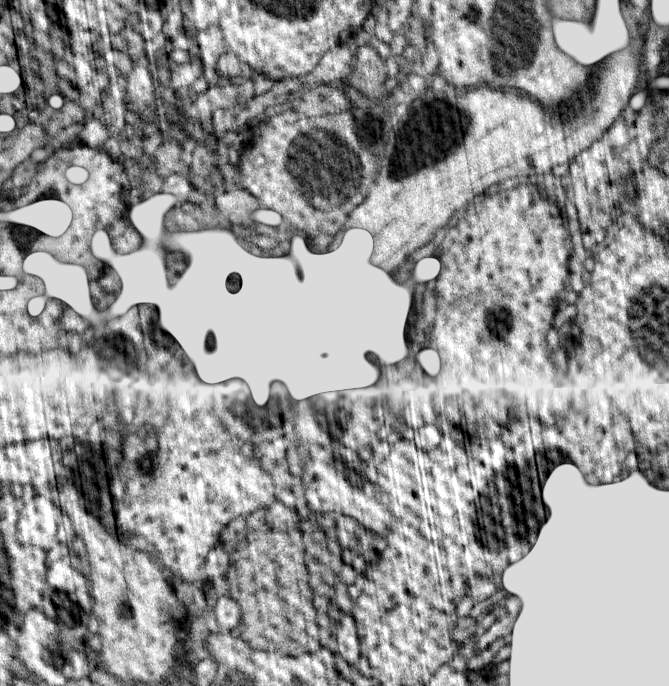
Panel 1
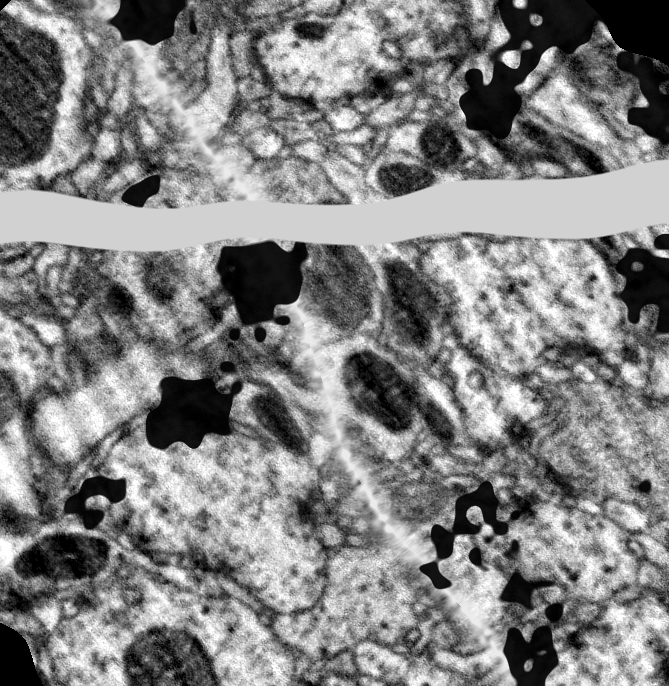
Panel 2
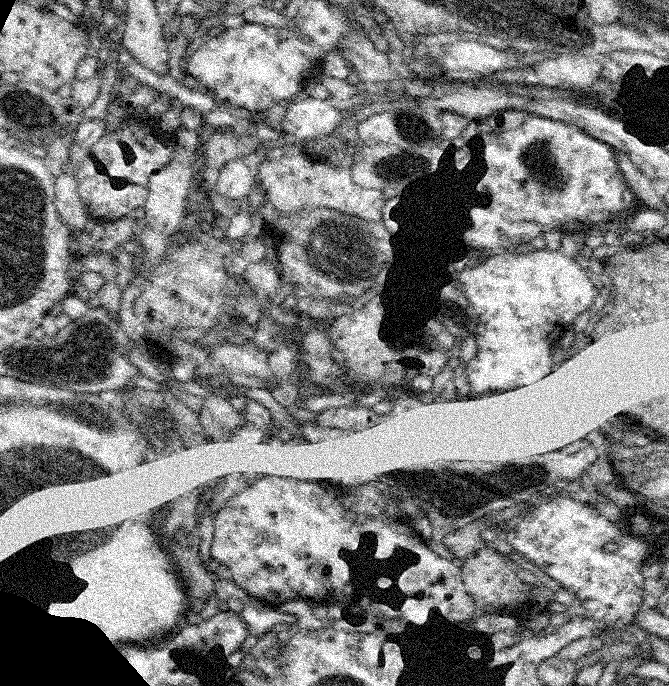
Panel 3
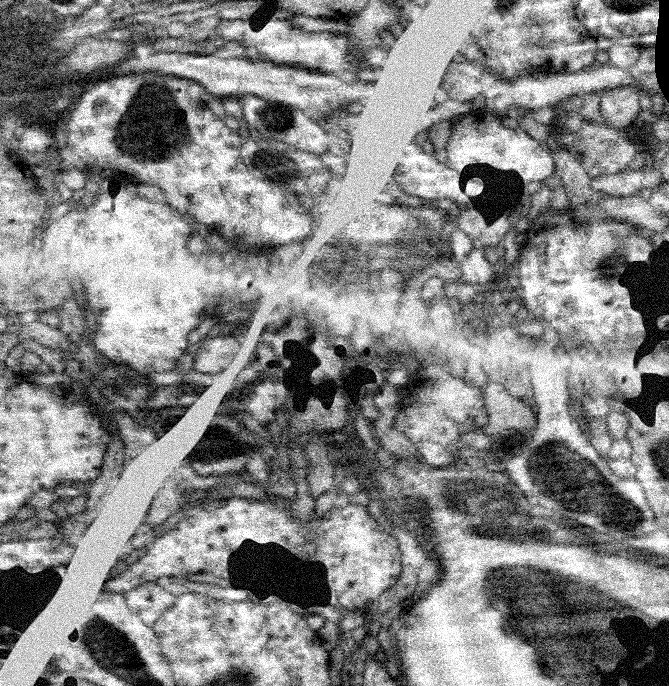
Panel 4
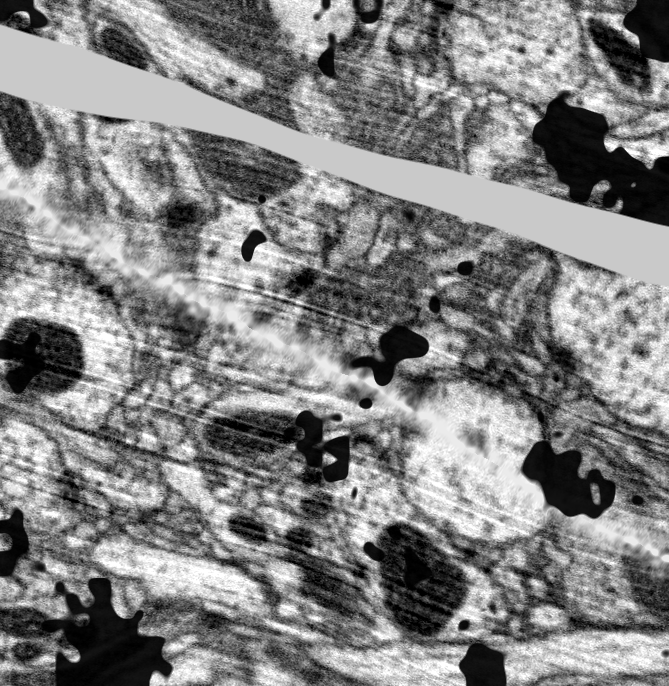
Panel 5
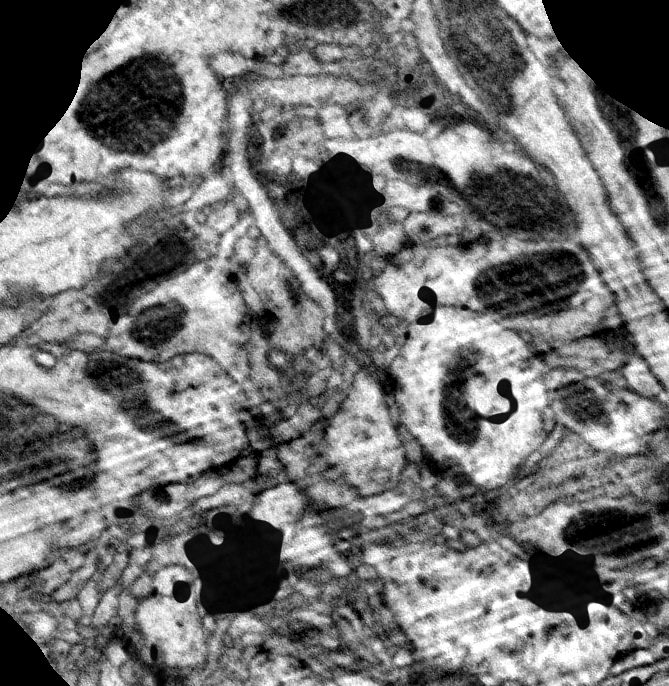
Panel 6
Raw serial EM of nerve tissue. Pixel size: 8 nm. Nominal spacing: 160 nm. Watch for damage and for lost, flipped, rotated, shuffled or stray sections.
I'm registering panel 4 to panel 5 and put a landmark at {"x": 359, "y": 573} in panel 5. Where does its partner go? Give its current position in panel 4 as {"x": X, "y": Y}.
{"x": 208, "y": 108}

